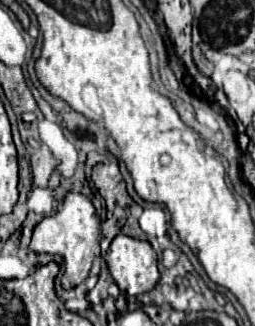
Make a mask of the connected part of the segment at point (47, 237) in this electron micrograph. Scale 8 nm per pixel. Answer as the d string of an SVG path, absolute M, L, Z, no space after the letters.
M76 192L66 194L60 210L54 216L44 218L32 234L32 242L30 248L34 252L46 252L46 254L58 254L64 258L66 262L66 270L62 276L62 288L74 288L78 284L82 284L88 278L92 260L100 254L100 222L96 216L96 208L94 204Z

